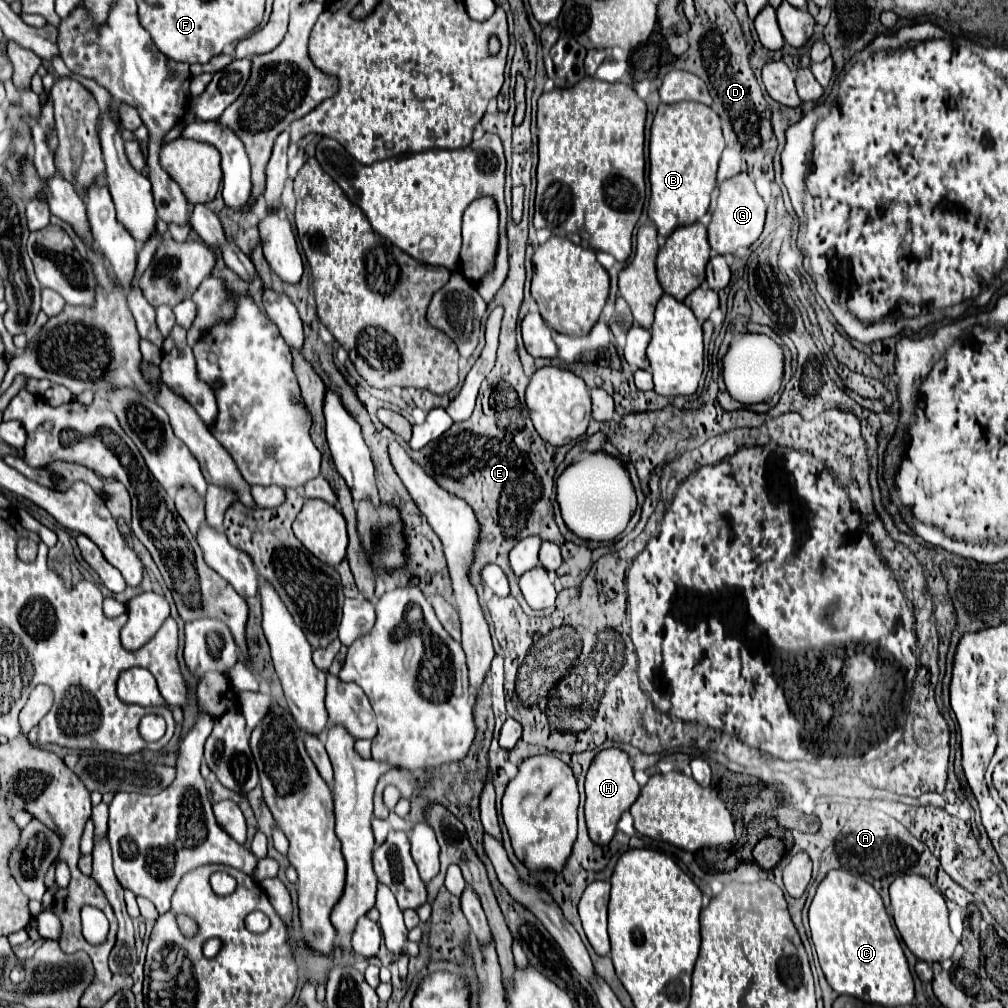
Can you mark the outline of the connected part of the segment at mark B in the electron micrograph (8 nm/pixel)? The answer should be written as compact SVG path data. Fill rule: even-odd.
M699 102L659 104L649 138L651 198L647 214L661 236L671 236L675 228L697 222L707 212L723 148L721 122L709 106Z

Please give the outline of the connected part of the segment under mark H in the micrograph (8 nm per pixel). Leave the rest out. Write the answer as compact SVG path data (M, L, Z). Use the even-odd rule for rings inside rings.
M605 748L601 750L587 772L587 780L585 780L585 818L587 818L587 828L589 828L589 838L599 844L605 846L611 842L617 822L621 818L621 814L625 810L631 808L631 804L637 800L639 796L639 784L633 778L633 766L629 762L627 752L623 752L621 748Z

